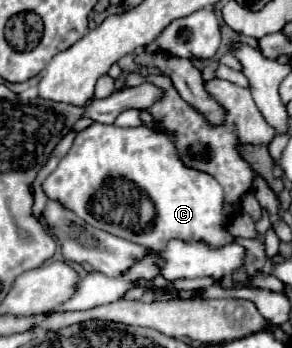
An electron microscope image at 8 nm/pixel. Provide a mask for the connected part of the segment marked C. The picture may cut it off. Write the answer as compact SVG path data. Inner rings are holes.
M93 122L89 128L81 130L75 136L71 150L61 158L57 168L43 180L41 188L51 200L59 200L65 208L73 210L91 226L125 238L129 242L141 244L145 248L163 250L165 244L173 238L181 238L187 242L203 240L209 246L223 246L227 242L233 242L233 236L227 232L223 224L223 188L219 186L219 182L209 174L183 166L183 162L177 158L171 138L147 126L119 128ZM139 188L143 188L143 192L149 196L155 208L155 218L149 224L141 224L139 220L139 198L143 194Z

